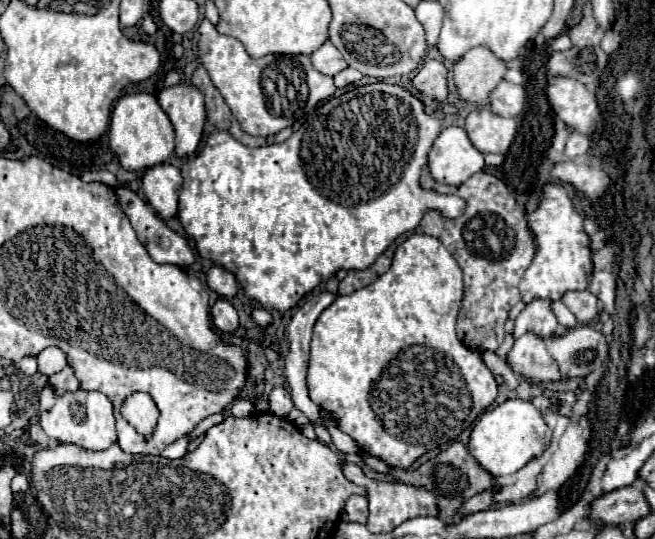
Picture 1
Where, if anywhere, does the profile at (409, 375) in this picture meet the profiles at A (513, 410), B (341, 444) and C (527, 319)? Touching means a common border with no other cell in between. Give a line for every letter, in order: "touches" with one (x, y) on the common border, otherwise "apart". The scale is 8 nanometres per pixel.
A: touches (481, 414)
B: touches (340, 429)
C: apart

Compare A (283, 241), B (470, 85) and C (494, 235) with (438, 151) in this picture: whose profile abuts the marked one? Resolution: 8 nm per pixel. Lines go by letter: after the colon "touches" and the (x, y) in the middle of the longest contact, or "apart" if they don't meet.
A: touches (431, 147)
B: apart
C: touches (450, 183)

